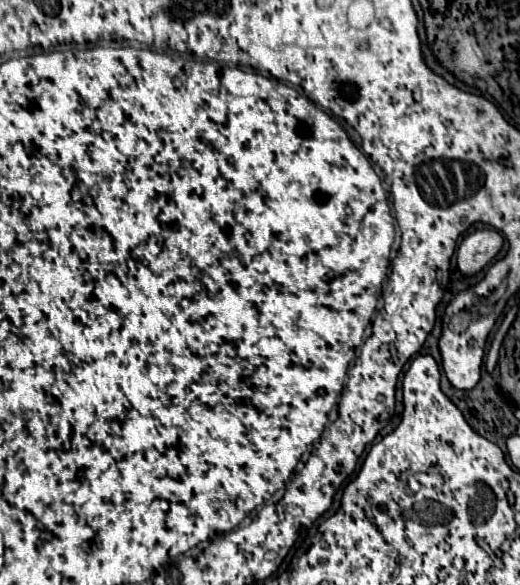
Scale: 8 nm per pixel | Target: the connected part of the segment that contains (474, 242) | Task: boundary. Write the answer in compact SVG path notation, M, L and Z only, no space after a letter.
M481 229L463 237L457 249L457 263L463 275L479 273L501 249L503 237L493 229Z

